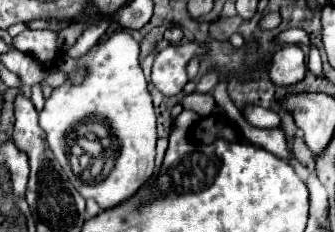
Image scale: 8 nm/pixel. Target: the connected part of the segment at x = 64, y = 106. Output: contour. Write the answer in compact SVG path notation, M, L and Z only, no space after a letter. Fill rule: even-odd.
M117 32L113 34L105 44L99 44L95 48L91 48L83 58L69 58L67 54L63 54L57 62L57 68L63 70L67 76L77 70L79 66L85 66L87 68L87 78L83 84L79 86L71 86L69 82L65 82L61 88L55 88L51 98L45 102L45 108L43 112L39 114L39 124L41 128L47 132L47 142L49 142L49 148L53 150L53 154L57 156L59 164L63 166L63 170L69 174L71 182L75 184L75 188L79 190L79 194L83 198L93 198L101 210L109 210L109 208L115 208L119 206L121 202L125 202L127 198L131 198L155 172L155 142L157 142L157 118L155 118L155 112L153 112L153 102L151 102L151 96L149 96L149 90L147 90L147 80L143 76L143 70L139 66L139 44L137 40L129 34L129 32ZM87 118L101 118L107 122L109 130L111 130L111 136L115 138L115 144L117 144L117 158L115 158L115 166L111 170L111 176L107 176L103 182L99 184L85 184L81 180L77 180L77 176L73 174L71 170L71 164L67 160L67 136L73 132L75 124L79 124L81 120L87 120Z

